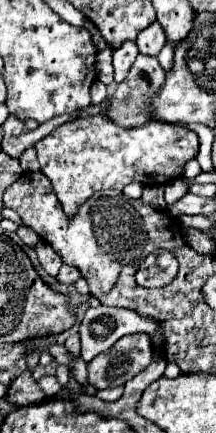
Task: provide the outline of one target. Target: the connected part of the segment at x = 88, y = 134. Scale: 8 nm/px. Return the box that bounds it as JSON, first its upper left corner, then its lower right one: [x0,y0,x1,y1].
[34,116,198,214]

